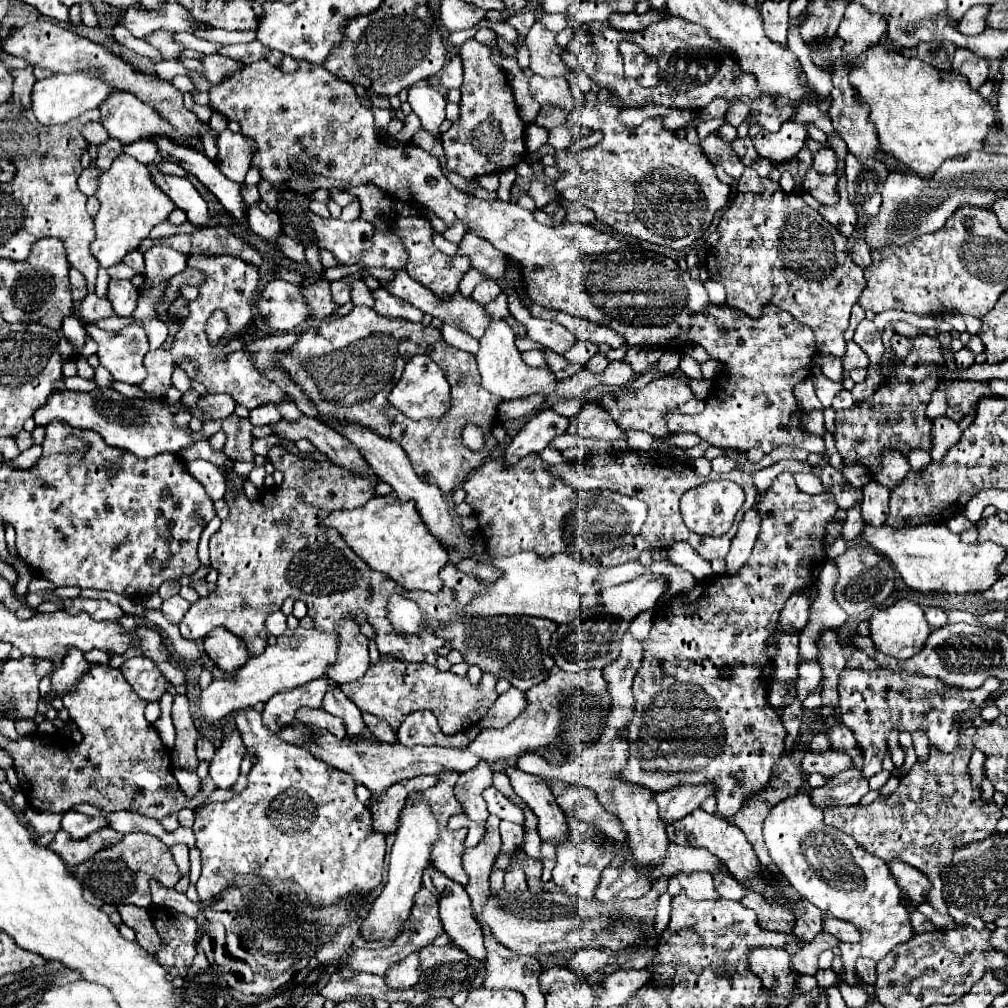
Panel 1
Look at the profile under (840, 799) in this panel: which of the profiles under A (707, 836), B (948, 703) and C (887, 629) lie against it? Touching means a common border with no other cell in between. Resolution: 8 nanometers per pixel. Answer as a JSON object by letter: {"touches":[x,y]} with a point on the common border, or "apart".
{"A":"apart","B":{"touches":[865,774]},"C":"apart"}

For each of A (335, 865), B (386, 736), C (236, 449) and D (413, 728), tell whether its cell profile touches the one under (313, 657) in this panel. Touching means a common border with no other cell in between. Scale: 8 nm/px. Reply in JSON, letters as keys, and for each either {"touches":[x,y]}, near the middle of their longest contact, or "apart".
{"A":{"touches":[243,708]},"B":"apart","C":"apart","D":"apart"}

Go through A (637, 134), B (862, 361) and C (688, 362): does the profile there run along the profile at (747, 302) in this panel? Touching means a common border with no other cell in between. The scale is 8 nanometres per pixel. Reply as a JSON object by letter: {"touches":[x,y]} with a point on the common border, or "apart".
{"A":{"touches":[731,196]},"B":{"touches":[845,350]},"C":"apart"}

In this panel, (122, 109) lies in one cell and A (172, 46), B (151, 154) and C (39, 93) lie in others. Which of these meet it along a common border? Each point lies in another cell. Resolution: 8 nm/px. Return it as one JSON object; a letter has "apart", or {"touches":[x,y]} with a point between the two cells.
{"A":"apart","B":{"touches":[133,142]},"C":{"touches":[104,99]}}

